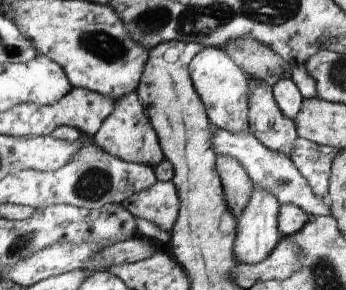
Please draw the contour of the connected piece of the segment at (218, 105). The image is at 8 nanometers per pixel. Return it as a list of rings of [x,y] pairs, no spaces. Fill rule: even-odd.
[[[203,47],[190,62],[190,74],[194,86],[199,86],[199,96],[216,128],[232,133],[249,129],[250,76],[220,47]]]

